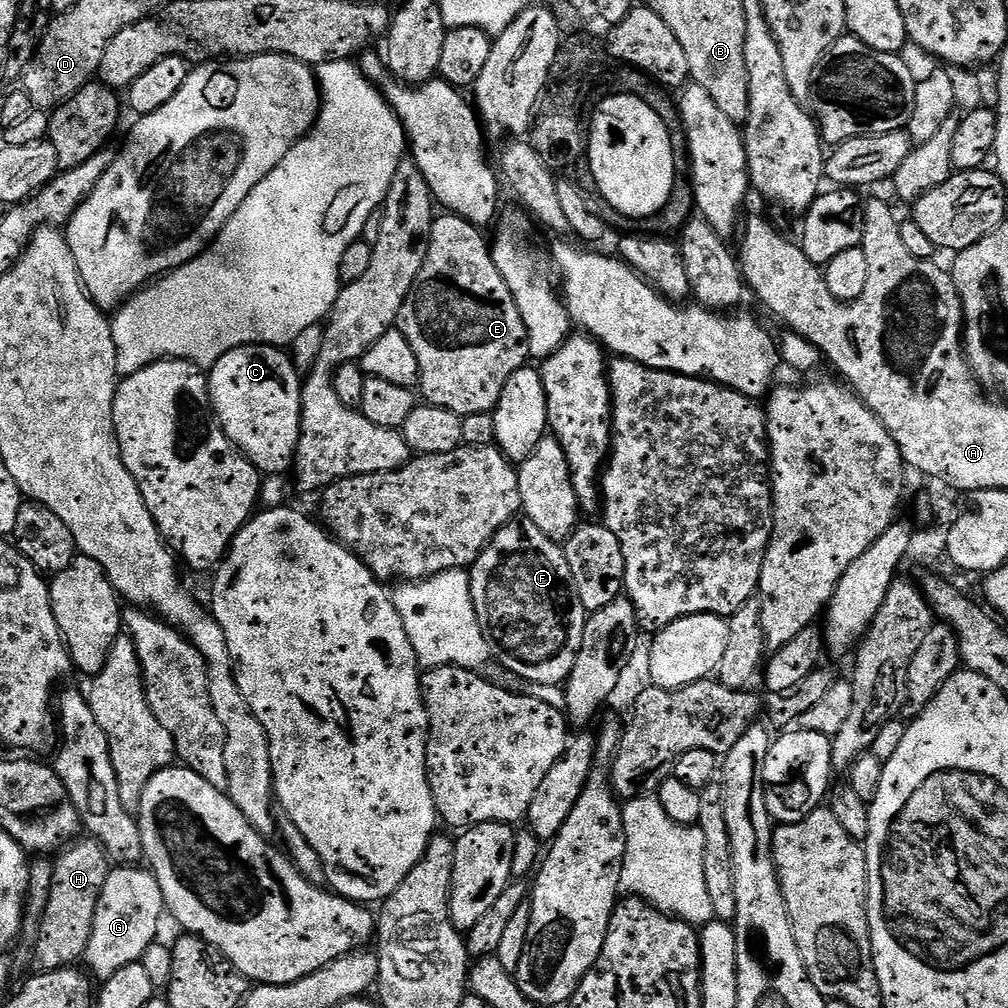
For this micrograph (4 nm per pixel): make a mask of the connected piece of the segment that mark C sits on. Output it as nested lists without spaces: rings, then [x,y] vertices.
[[[245,344],[243,348],[231,348],[222,354],[207,373],[212,410],[220,420],[222,430],[264,476],[282,476],[293,467],[300,437],[302,376],[296,373],[291,358],[284,352],[287,351],[270,344]]]

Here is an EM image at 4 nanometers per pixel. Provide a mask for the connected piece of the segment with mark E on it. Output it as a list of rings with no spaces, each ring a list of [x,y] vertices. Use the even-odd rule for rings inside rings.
[[[440,214],[432,221],[432,233],[428,239],[428,249],[426,250],[426,262],[406,298],[406,302],[400,311],[398,327],[401,334],[410,342],[414,354],[418,354],[418,366],[420,367],[420,382],[418,392],[427,403],[438,406],[442,410],[450,410],[454,414],[466,417],[470,414],[482,414],[483,412],[493,413],[498,406],[498,398],[502,398],[502,390],[506,390],[506,382],[510,382],[510,374],[514,374],[518,369],[525,367],[529,363],[528,355],[528,331],[522,322],[522,314],[518,314],[518,302],[506,286],[506,278],[498,270],[498,266],[492,257],[490,244],[484,241],[484,236],[477,225],[472,224],[466,218],[455,214]]]

